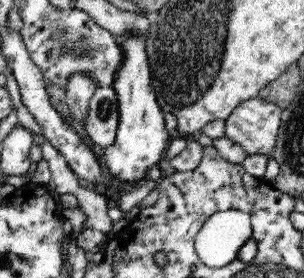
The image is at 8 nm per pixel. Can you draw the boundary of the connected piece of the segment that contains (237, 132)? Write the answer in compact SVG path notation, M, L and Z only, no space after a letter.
M258 96L239 104L225 120L225 136L250 154L271 154L276 144L282 109Z

